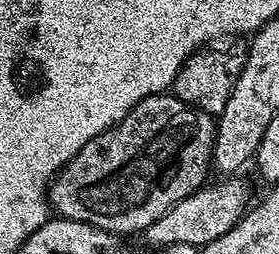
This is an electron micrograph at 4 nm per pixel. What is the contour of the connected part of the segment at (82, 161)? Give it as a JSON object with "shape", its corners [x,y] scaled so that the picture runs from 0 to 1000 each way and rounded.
{"shape":[[[616,366],[534,374],[498,398],[409,500],[326,539],[269,618],[237,642],[176,724],[176,811],[215,858],[251,862],[348,894],[423,933],[516,917],[599,823],[613,823],[656,776],[688,768],[738,717],[735,681],[756,650],[763,520],[753,457],[728,437],[634,402]]]}

